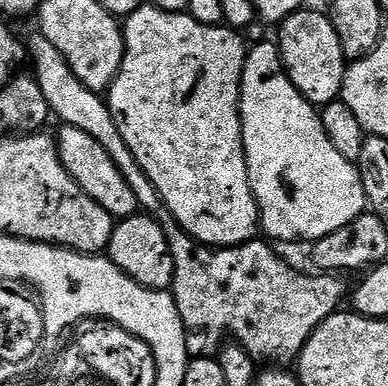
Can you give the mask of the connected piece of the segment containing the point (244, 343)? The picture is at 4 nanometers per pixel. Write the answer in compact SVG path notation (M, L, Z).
M36 35L36 38L26 45L26 53L27 56L28 53L32 56L33 70L31 69L31 72L36 78L38 87L42 87L42 96L46 98L49 114L55 120L57 117L64 125L78 127L78 131L86 131L86 135L90 135L98 143L102 143L106 155L110 155L110 159L114 163L114 167L118 167L118 171L122 171L122 179L126 179L126 183L130 183L130 191L134 191L137 206L162 227L168 240L170 255L174 259L174 279L170 292L172 298L176 300L178 315L182 315L182 327L186 331L186 347L189 354L192 357L206 357L215 354L227 338L224 336L229 333L232 336L229 338L235 344L241 345L252 356L252 360L257 363L263 363L263 361L284 363L280 361L299 355L314 330L330 314L341 308L340 300L343 297L345 300L346 297L346 289L344 293L344 285L340 282L343 280L336 275L311 277L308 273L299 273L298 270L291 269L271 249L273 246L267 240L264 242L260 241L261 239L253 239L244 245L231 247L202 247L199 241L188 236L181 229L180 224L173 219L171 211L164 206L164 201L158 195L154 183L150 183L150 179L146 179L146 171L142 171L142 167L138 167L138 159L134 159L130 147L126 147L126 139L122 139L118 125L114 123L114 117L110 115L107 100L97 90L82 84L78 75L74 75L74 71L70 71L66 59L62 59L62 55L56 50L54 43L50 43L43 35Z

